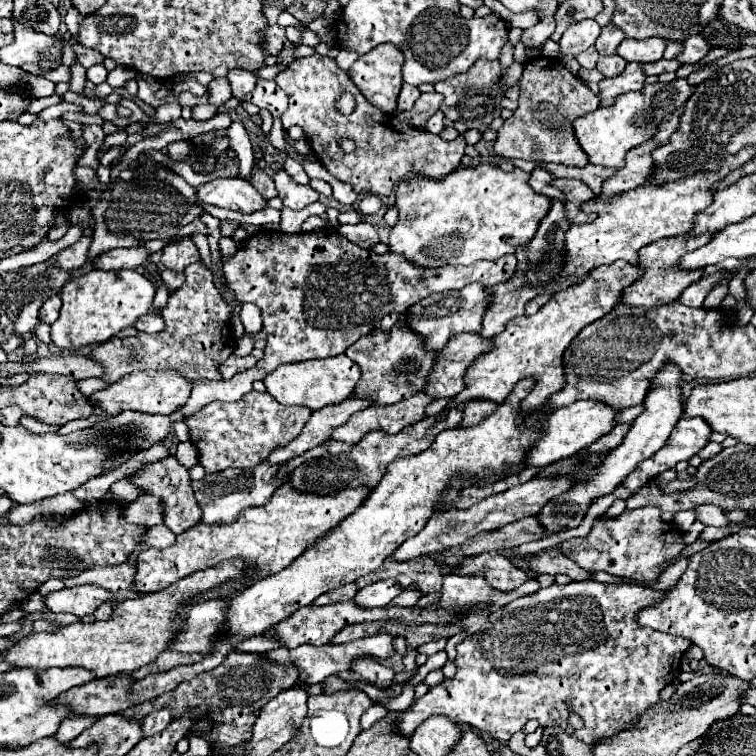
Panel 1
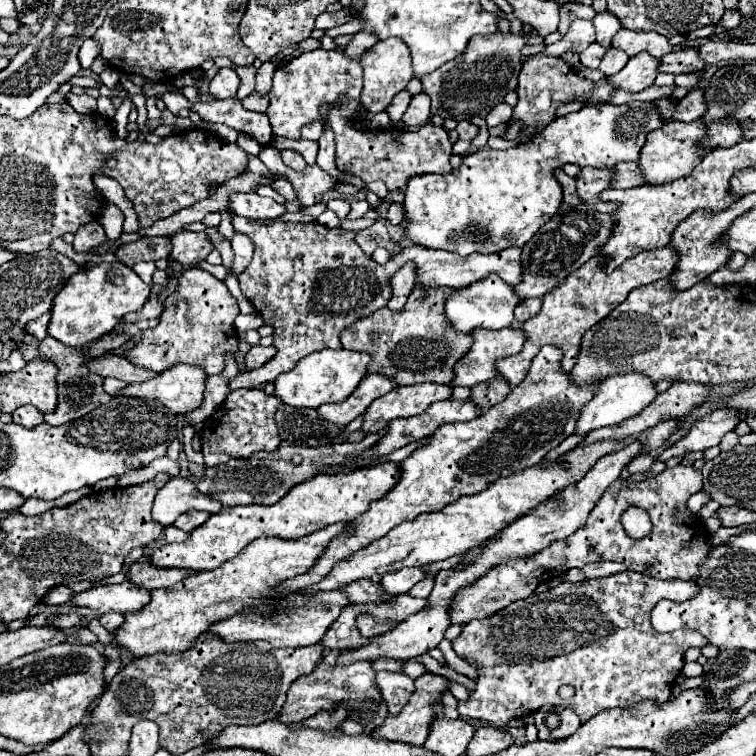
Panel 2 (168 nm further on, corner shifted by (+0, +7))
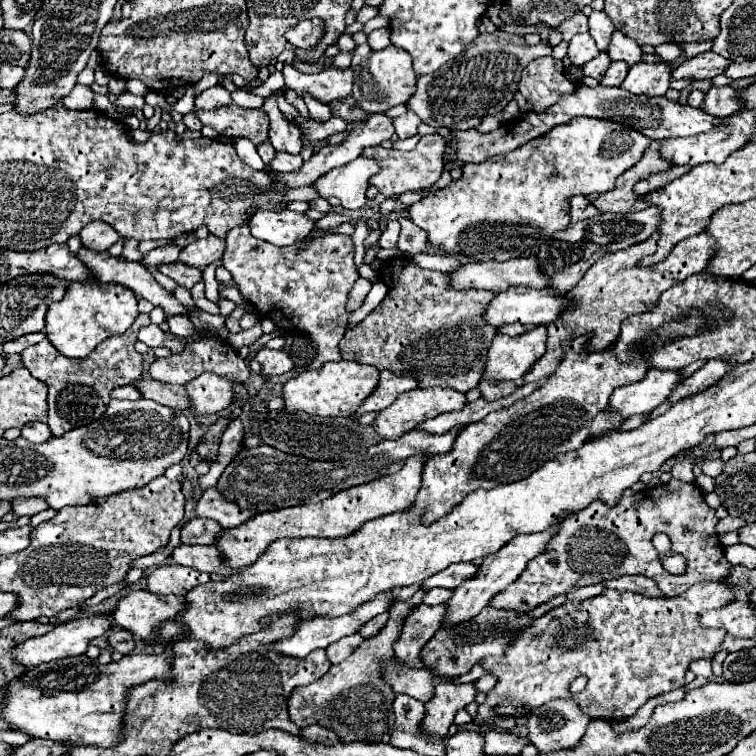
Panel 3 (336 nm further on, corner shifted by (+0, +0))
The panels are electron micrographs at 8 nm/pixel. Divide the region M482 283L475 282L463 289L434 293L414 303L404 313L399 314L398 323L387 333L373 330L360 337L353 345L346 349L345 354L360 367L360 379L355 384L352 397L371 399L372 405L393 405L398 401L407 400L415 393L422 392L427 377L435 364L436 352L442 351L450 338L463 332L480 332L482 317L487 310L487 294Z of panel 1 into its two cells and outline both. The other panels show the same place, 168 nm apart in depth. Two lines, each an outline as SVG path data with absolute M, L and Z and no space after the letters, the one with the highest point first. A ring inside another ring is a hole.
M475 282L463 289L434 293L414 303L404 313L399 314L398 324L409 327L423 340L423 348L431 352L442 351L450 338L463 332L480 332L482 317L487 310L487 294L482 283Z
M396 324L387 333L373 330L346 349L345 354L360 367L360 379L352 397L371 399L372 405L393 405L422 392L435 364L436 352L423 348L423 340L409 327Z

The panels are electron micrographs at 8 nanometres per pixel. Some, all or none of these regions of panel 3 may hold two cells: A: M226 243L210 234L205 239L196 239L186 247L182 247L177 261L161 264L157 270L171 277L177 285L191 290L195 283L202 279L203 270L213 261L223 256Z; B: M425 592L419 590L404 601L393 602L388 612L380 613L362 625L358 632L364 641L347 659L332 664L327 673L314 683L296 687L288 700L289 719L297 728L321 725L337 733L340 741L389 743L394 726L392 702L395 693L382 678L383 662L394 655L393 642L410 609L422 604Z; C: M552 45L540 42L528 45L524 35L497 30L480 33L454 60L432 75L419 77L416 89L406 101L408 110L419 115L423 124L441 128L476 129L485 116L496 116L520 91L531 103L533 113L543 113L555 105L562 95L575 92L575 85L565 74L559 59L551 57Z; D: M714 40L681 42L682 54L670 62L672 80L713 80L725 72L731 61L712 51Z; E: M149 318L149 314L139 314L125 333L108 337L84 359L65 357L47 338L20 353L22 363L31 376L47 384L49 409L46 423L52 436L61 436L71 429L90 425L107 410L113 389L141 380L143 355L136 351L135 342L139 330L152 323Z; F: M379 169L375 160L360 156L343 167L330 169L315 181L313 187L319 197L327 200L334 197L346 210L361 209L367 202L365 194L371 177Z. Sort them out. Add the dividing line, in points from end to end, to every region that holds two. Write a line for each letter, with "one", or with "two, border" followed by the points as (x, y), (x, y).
A: two, border (178, 260), (197, 268), (201, 272)
B: two, border (388, 611), (388, 618), (380, 630), (373, 636), (364, 639)
C: two, border (549, 56), (538, 56), (521, 71), (517, 83), (518, 90)
D: two, border (711, 50), (709, 49), (683, 60), (672, 70)
E: one
F: one

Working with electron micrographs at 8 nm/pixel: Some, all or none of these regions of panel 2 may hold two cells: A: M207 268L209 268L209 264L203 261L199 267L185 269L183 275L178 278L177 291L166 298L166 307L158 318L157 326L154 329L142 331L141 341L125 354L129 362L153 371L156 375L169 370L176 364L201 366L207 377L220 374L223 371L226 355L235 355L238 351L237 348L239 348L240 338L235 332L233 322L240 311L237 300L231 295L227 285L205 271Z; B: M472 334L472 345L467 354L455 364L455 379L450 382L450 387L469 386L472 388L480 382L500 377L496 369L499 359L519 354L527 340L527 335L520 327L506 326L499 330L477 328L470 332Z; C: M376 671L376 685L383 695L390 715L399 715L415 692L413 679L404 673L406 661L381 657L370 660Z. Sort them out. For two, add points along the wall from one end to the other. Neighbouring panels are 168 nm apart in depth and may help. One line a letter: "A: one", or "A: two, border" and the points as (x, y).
A: one
B: one
C: two, border (376, 671), (388, 670), (401, 671), (403, 673)

